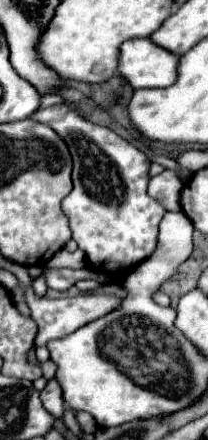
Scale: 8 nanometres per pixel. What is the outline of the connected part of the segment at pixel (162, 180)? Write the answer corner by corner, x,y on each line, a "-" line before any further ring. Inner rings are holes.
165,169
163,173
151,177
149,181
149,195
165,205
169,211
181,211
179,207
179,193
183,183
177,179
175,171

